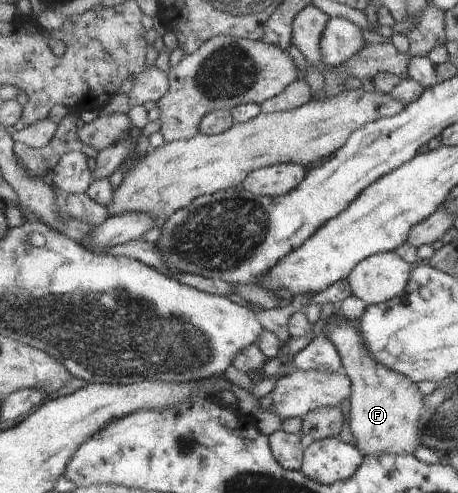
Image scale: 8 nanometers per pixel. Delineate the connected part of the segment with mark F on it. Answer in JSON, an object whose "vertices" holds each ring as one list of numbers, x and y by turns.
{"vertices":[[337,308,328,325,328,338,340,353,345,373,352,380,350,417,346,427,351,431,355,445,364,456,385,453,414,456,422,446,419,421,425,408,419,387,408,376,377,363,364,347,358,323,343,318]]}

